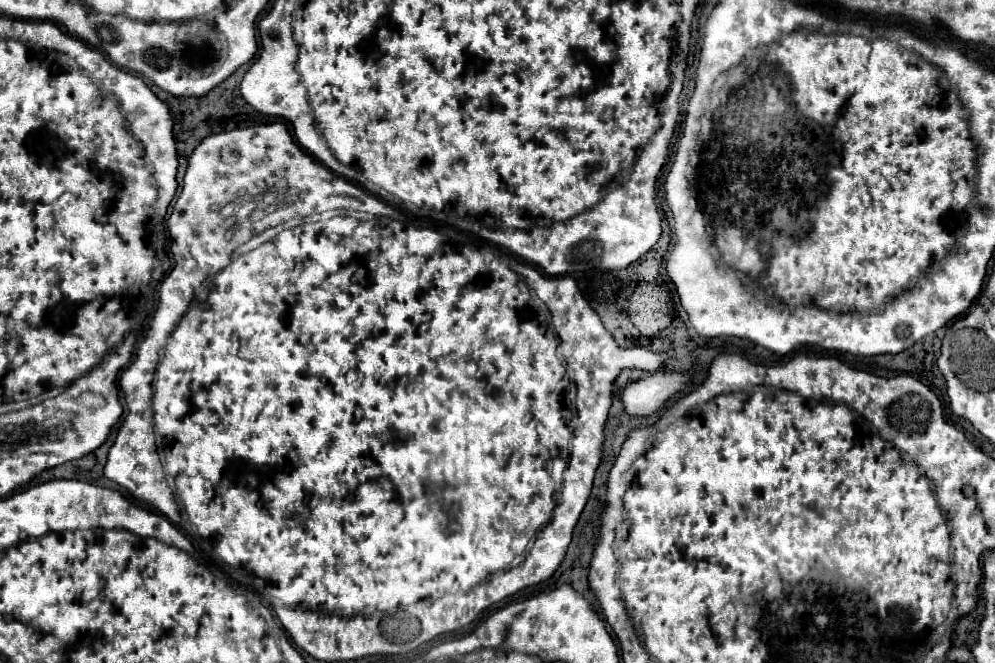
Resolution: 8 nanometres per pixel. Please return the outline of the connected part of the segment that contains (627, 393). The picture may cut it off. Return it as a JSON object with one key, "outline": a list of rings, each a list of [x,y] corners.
{"outline":[[[658,371],[644,379],[630,383],[622,391],[622,403],[626,413],[632,417],[648,417],[656,413],[674,393],[682,391],[690,383],[690,377],[684,373]]]}

